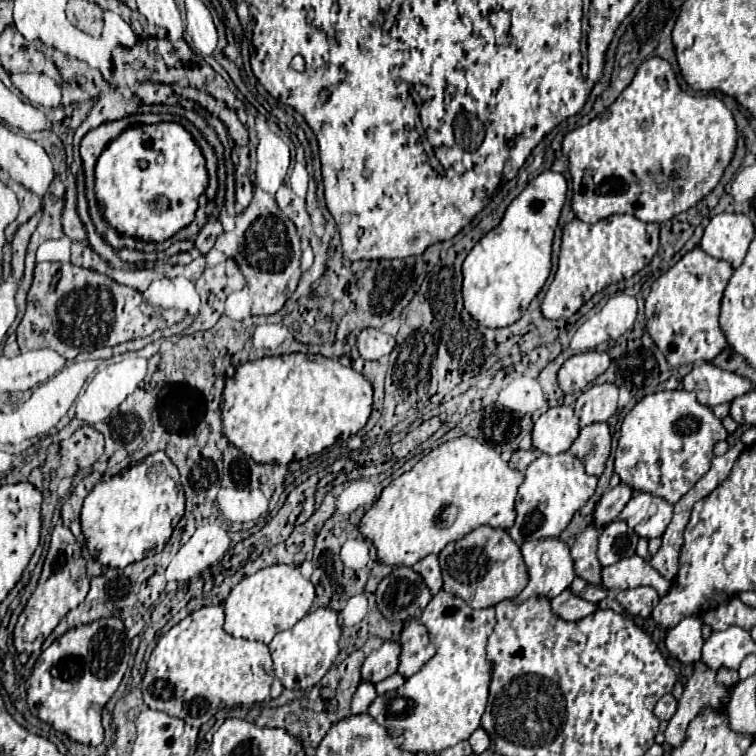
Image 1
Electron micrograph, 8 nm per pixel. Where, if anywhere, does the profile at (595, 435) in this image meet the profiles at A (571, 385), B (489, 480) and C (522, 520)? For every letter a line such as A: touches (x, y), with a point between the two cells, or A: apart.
A: apart
B: apart
C: touches (583, 464)

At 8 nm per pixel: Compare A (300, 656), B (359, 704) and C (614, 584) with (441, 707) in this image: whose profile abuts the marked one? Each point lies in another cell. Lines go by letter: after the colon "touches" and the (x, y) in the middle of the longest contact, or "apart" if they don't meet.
A: apart
B: touches (371, 704)
C: apart

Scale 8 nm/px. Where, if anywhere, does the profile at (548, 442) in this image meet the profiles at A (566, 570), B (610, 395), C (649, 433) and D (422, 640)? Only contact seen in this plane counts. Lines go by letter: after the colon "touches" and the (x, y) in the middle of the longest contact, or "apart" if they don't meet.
A: apart
B: touches (576, 414)
C: apart
D: apart

